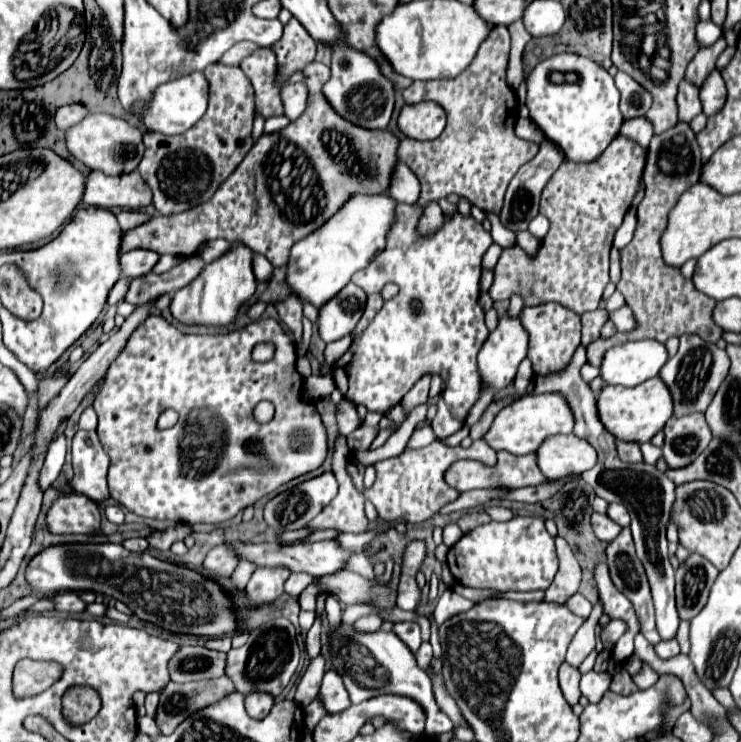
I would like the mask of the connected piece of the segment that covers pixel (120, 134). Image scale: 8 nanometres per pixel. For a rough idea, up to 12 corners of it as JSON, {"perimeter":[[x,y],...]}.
{"perimeter":[[106,113],[66,131],[70,155],[106,175],[134,171],[142,131]]}

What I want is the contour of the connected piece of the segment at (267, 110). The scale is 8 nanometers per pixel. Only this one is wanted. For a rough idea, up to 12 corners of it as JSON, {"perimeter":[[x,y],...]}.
{"perimeter":[[256,49],[242,59],[256,93],[256,113],[282,115],[276,57]]}

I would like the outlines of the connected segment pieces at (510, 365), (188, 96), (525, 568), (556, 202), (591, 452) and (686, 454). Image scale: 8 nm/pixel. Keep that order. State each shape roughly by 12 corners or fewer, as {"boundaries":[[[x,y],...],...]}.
{"boundaries":[[[504,313],[478,355],[484,379],[474,425],[528,353],[520,315]],[[192,73],[156,87],[130,113],[146,131],[180,135],[206,111]],[[538,517],[490,521],[450,551],[474,589],[548,589],[554,537]],[[624,135],[542,191],[538,255],[504,249],[488,291],[594,311],[646,149]],[[550,435],[536,451],[546,479],[584,473],[596,449],[584,439]],[[704,415],[672,417],[662,453],[670,469],[690,465],[712,439]]]}

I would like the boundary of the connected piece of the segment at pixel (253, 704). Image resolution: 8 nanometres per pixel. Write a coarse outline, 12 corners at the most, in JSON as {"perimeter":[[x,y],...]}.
{"perimeter":[[246,695],[246,711],[252,719],[264,719],[274,697]]}

